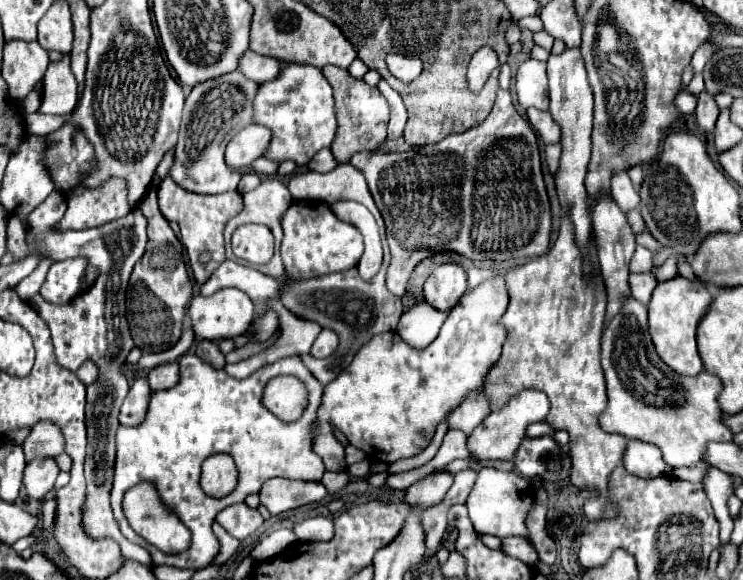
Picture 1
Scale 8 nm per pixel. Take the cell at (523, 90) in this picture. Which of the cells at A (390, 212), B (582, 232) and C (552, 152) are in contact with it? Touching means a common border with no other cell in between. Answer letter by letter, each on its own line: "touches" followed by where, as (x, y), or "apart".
A: touches (516, 103)
B: touches (547, 86)
C: apart

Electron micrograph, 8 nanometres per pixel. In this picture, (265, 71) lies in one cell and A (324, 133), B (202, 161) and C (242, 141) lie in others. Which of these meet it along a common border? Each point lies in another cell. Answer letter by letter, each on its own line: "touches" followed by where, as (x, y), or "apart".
A: touches (273, 78)
B: touches (248, 78)
C: apart

